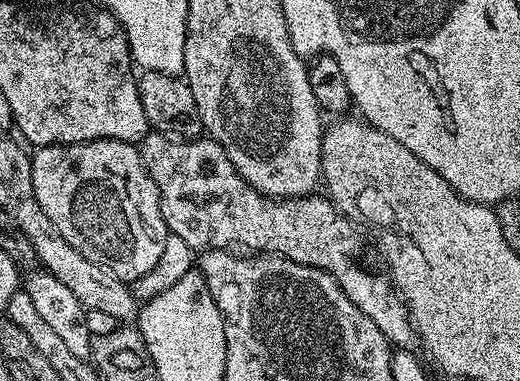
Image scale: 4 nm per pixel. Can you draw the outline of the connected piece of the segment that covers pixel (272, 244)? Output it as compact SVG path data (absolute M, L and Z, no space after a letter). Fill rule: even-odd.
M150 132L141 139L139 149L145 170L161 197L163 220L170 234L187 240L194 252L240 248L245 252L271 254L295 260L295 264L319 268L330 274L339 288L347 292L355 308L375 320L375 328L379 328L394 347L409 348L414 345L412 342L418 341L409 319L409 309L393 289L390 279L368 274L357 263L357 249L361 246L357 230L328 197L266 198L245 183L227 152L208 136L178 140Z

